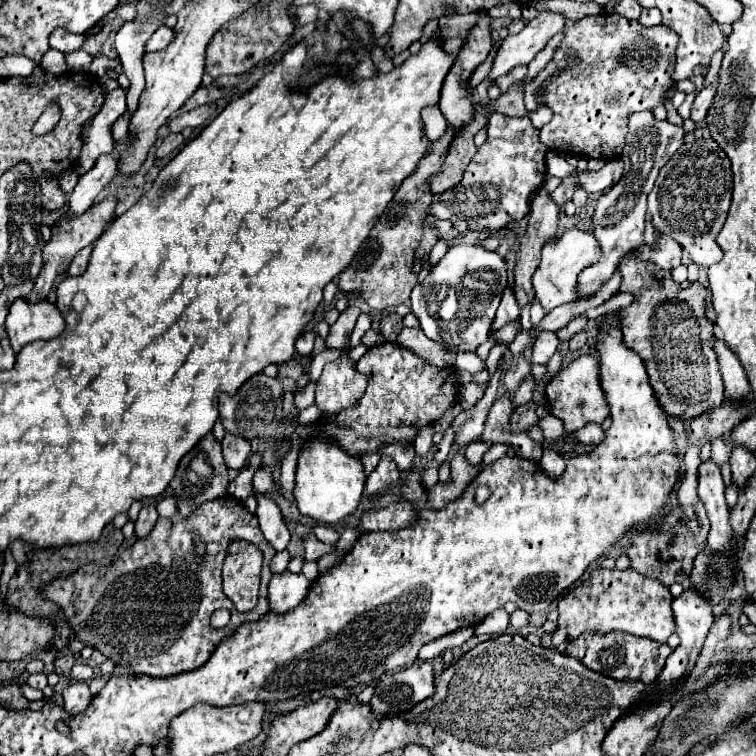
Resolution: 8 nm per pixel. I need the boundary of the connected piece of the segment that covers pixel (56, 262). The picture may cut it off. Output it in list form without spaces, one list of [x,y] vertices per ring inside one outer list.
[[[107,197],[105,201],[101,201],[99,205],[93,205],[89,211],[85,211],[85,215],[79,215],[77,219],[69,219],[65,223],[61,223],[61,227],[53,227],[53,237],[51,241],[43,247],[43,269],[39,273],[39,277],[35,279],[33,291],[27,295],[29,303],[37,303],[41,299],[47,299],[53,283],[57,281],[57,277],[63,277],[63,273],[67,271],[69,263],[73,261],[73,257],[77,255],[77,251],[81,251],[83,247],[91,245],[93,241],[97,241],[101,237],[101,233],[105,231],[105,227],[111,223],[113,217],[113,209],[115,209],[117,201],[115,197]]]

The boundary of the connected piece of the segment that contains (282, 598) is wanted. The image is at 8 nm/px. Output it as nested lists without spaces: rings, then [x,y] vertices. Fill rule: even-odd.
[[[283,571],[271,577],[269,583],[269,607],[275,613],[287,613],[293,607],[297,607],[307,591],[311,587],[311,581],[303,573],[291,573]]]

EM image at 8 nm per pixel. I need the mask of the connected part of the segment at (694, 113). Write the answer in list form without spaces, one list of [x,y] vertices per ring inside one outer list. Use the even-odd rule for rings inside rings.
[[[705,87],[705,89],[701,89],[701,93],[697,93],[693,107],[691,107],[691,117],[695,119],[695,123],[699,123],[707,117],[707,111],[713,103],[713,97],[715,97],[715,87]]]

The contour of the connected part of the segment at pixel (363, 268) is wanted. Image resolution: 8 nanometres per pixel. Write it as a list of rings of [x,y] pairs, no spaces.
[[[447,125],[445,135],[439,137],[437,141],[433,141],[425,159],[419,161],[417,171],[413,175],[409,175],[405,179],[405,183],[401,183],[393,201],[389,201],[387,209],[381,213],[381,219],[371,229],[369,237],[361,243],[351,265],[339,273],[339,289],[341,291],[361,289],[363,299],[375,311],[383,311],[387,307],[397,307],[401,303],[407,303],[413,287],[417,285],[417,275],[411,271],[411,265],[415,259],[415,249],[423,235],[427,209],[429,209],[429,203],[433,197],[433,193],[427,185],[427,179],[431,175],[435,175],[437,169],[441,169],[451,139],[453,139],[453,125]]]

